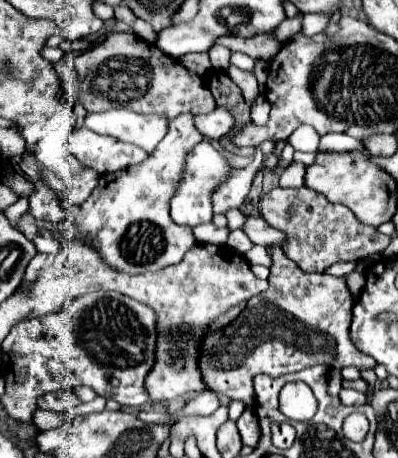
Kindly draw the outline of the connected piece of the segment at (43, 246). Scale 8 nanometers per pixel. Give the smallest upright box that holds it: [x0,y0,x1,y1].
[32,236,60,254]

